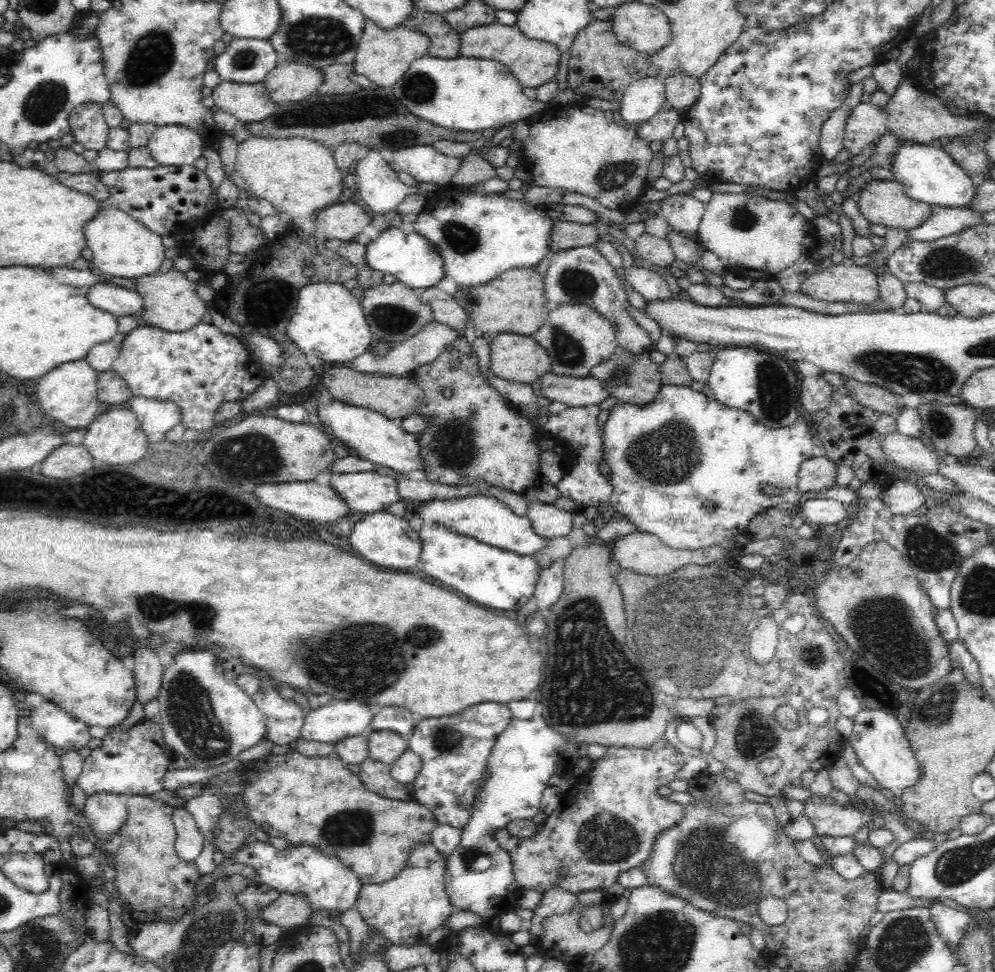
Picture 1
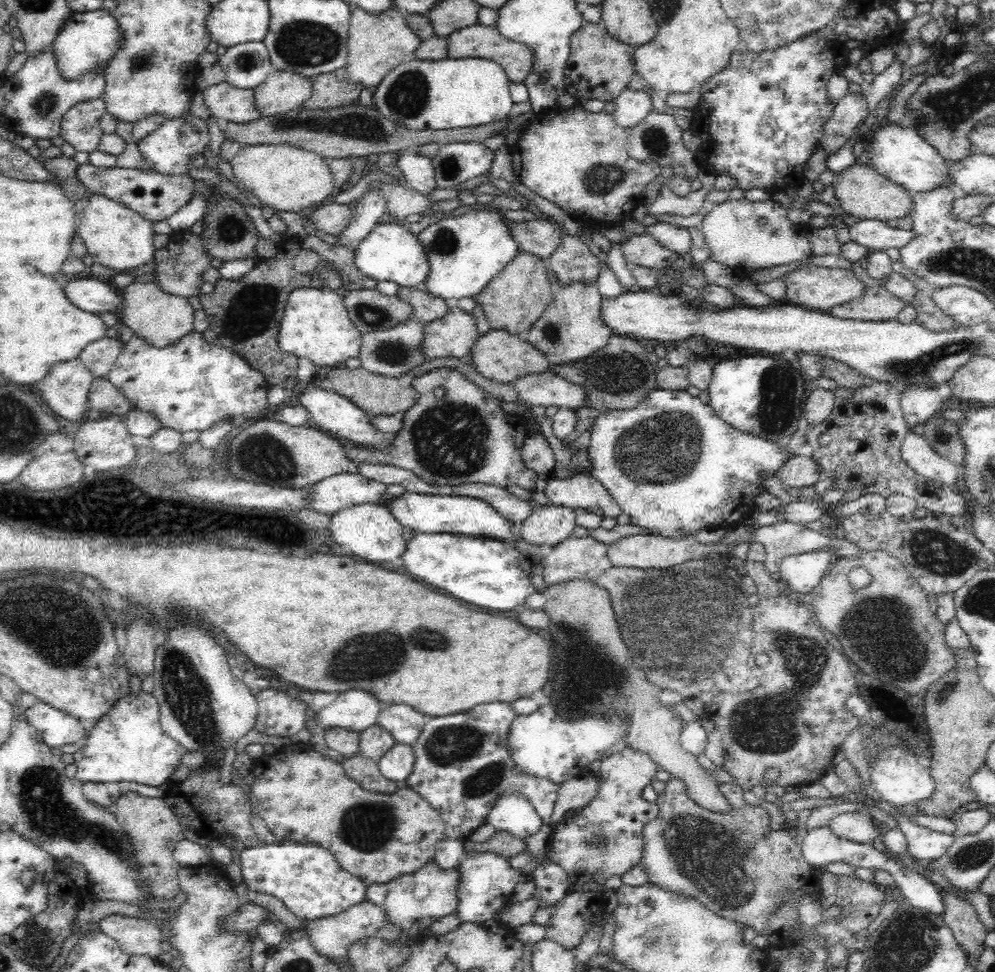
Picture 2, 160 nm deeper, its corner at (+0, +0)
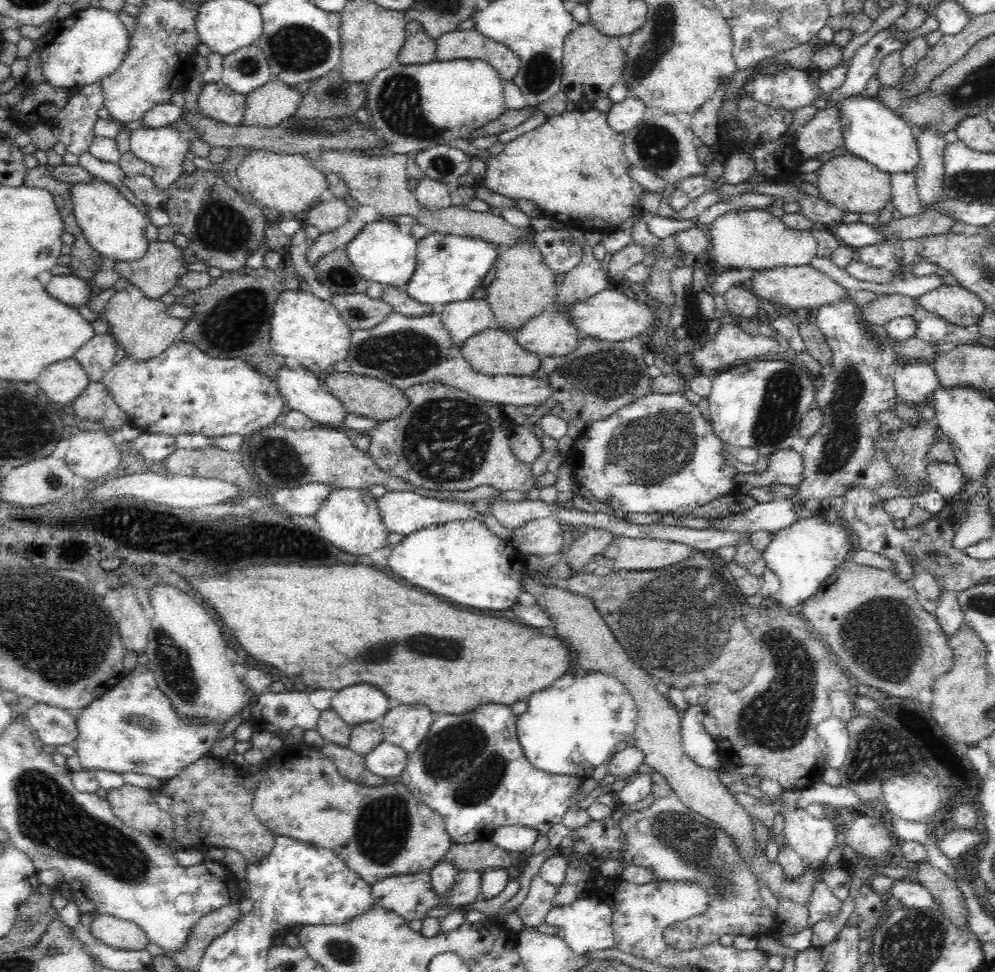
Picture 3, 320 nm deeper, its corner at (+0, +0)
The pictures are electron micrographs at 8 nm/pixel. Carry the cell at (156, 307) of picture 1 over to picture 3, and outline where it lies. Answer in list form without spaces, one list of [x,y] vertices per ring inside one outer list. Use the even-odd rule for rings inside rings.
[[[129,285],[120,292],[116,291],[110,298],[102,319],[109,324],[108,332],[114,337],[117,346],[132,359],[144,362],[163,354],[174,341],[179,340],[183,332],[184,319],[168,317],[166,308],[166,304],[162,304],[159,299],[145,298],[138,288]]]

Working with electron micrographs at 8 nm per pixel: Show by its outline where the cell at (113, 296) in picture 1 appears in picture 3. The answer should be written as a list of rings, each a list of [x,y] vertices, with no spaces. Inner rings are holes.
[[[56,275],[46,284],[46,291],[52,298],[58,299],[70,307],[87,305],[97,292],[94,286],[87,286],[74,275]]]

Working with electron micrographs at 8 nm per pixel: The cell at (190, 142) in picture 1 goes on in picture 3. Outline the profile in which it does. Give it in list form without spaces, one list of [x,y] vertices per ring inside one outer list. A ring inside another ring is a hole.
[[[180,116],[179,124],[181,128],[179,131],[166,127],[148,128],[147,126],[130,130],[129,150],[136,155],[136,158],[155,166],[155,174],[151,179],[158,191],[167,189],[169,184],[172,184],[180,174],[184,173],[182,161],[184,160],[184,153],[190,148],[188,140],[195,136],[198,137],[198,132],[186,122],[186,118]]]

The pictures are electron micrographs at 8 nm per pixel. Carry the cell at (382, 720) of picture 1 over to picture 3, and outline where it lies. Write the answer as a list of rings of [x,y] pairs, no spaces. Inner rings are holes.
[[[399,705],[389,709],[380,721],[383,740],[411,756],[426,740],[437,716],[424,705]]]

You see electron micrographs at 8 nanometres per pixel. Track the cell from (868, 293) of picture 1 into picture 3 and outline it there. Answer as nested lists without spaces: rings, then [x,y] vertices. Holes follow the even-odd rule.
[[[811,265],[796,267],[775,267],[754,271],[754,275],[748,282],[745,282],[745,288],[748,289],[759,299],[770,304],[776,303],[788,308],[800,309],[803,313],[809,314],[816,308],[823,305],[831,305],[834,302],[848,297],[848,292],[842,286],[838,286],[834,280],[831,280],[826,274],[822,274]]]

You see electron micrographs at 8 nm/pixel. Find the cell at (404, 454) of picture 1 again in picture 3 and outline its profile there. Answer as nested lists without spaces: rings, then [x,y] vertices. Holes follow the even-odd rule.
[[[286,365],[282,366],[277,372],[276,387],[278,387],[280,395],[282,395],[287,402],[287,410],[301,412],[304,416],[308,417],[314,425],[320,423],[321,426],[332,429],[346,429],[343,420],[347,411],[344,410],[343,403],[341,403],[335,395],[322,390],[320,387],[321,383],[314,373],[302,368],[300,370],[288,368]]]

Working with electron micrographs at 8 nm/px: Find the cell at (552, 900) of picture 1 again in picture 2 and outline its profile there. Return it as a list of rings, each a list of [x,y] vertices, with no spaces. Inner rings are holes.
[[[548,860],[540,862],[529,878],[535,882],[535,897],[539,898],[541,908],[550,909],[573,886],[568,873],[560,865]]]

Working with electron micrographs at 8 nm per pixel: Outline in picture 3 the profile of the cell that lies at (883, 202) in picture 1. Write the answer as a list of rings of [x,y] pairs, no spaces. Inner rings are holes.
[[[848,151],[822,162],[821,166],[814,172],[817,175],[815,186],[820,195],[828,203],[832,203],[846,213],[878,212],[890,202],[891,175],[878,170],[867,160],[858,158]]]

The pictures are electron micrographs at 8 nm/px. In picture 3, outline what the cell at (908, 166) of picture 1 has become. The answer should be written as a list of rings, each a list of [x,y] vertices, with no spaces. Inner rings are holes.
[[[863,93],[840,98],[834,102],[834,107],[840,117],[844,146],[850,154],[867,160],[878,170],[890,175],[915,172],[919,164],[919,145],[913,130],[893,110],[878,98]]]

